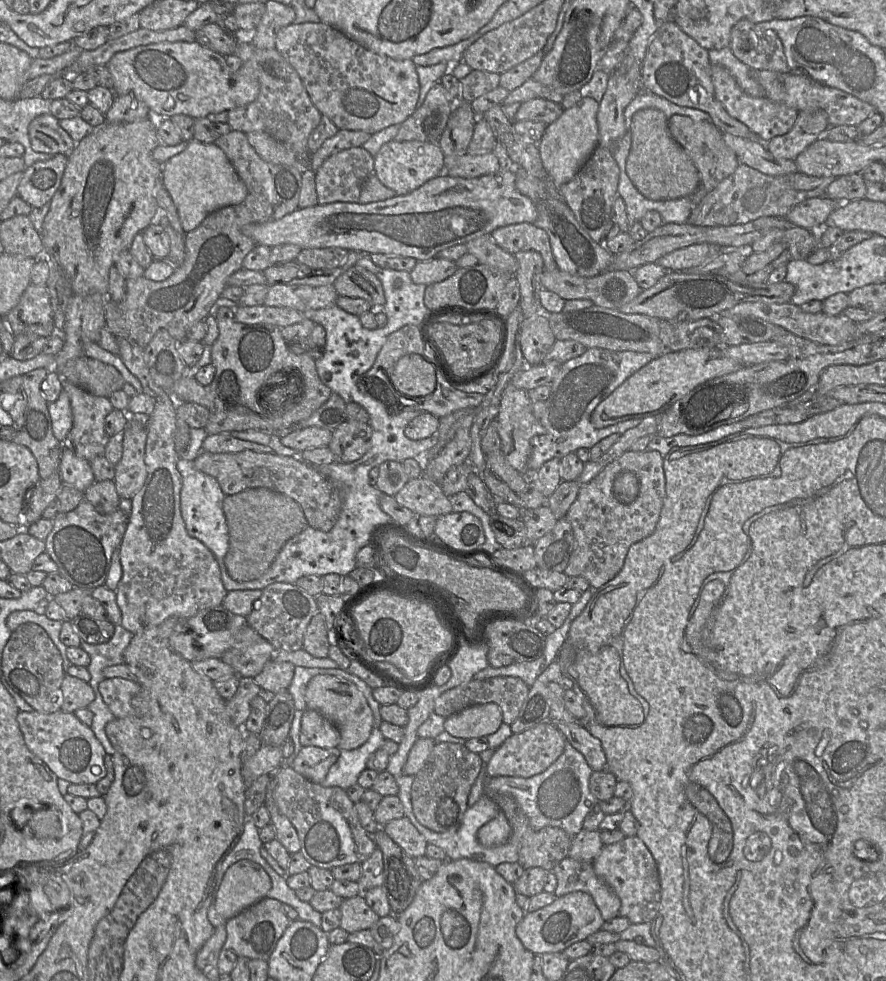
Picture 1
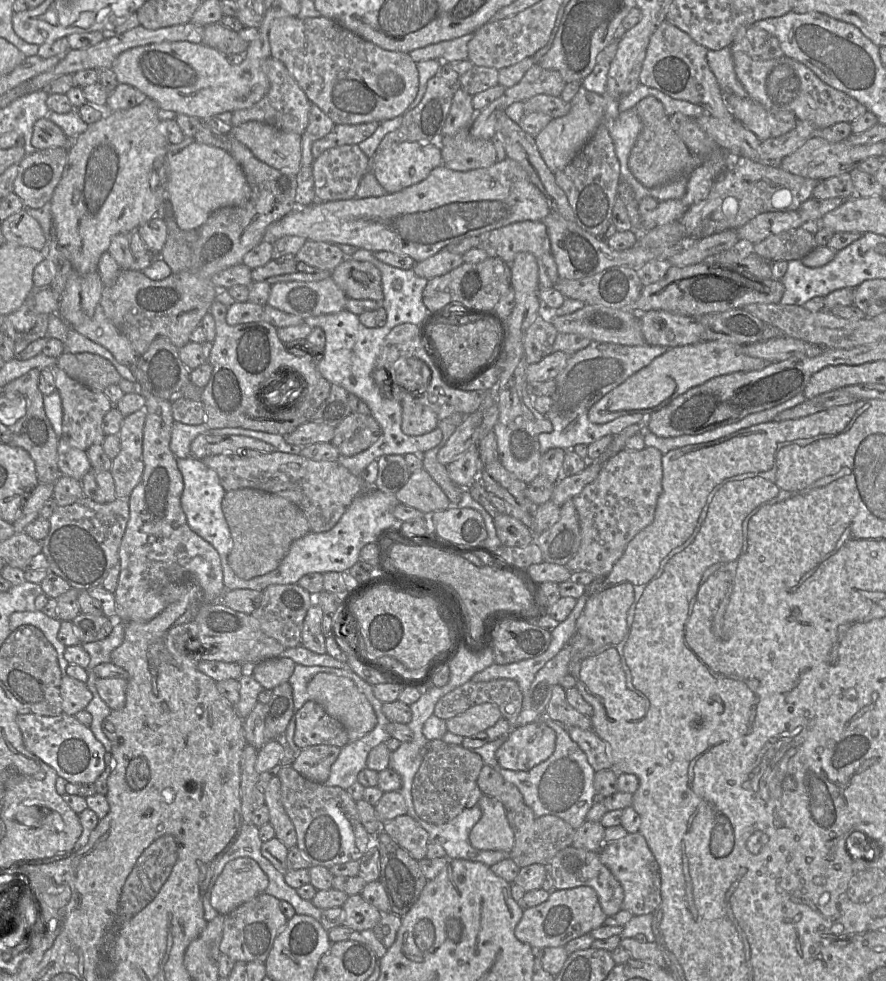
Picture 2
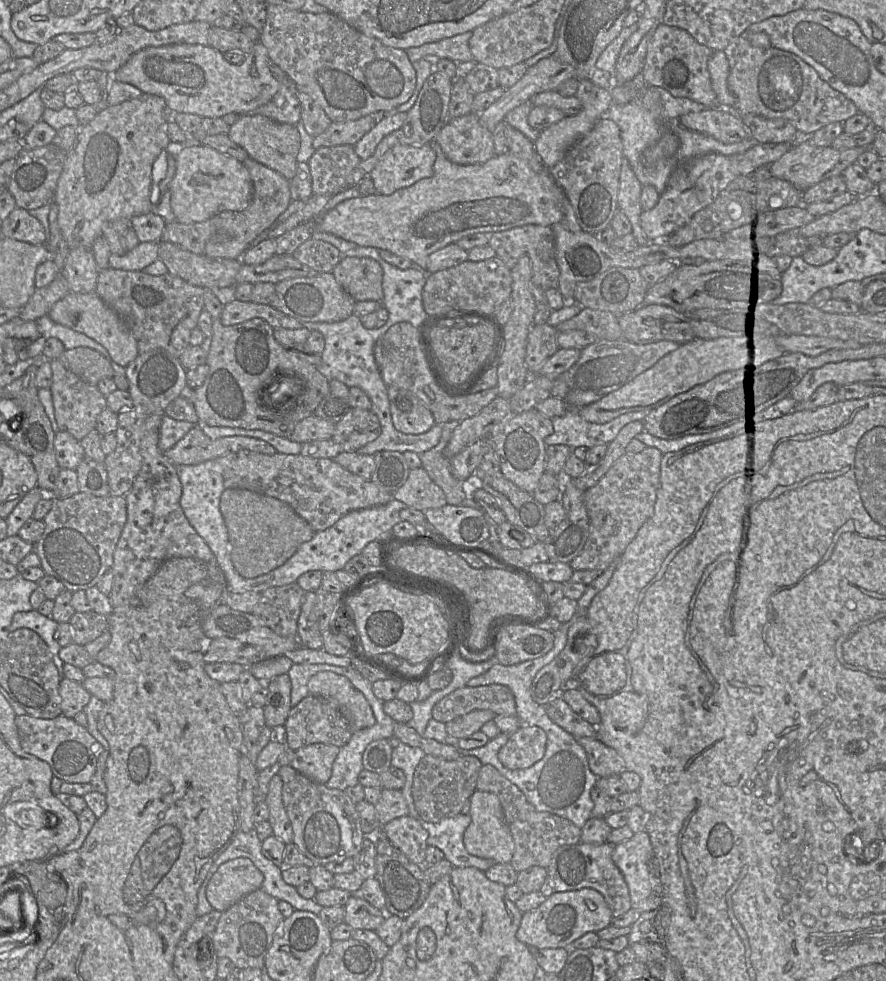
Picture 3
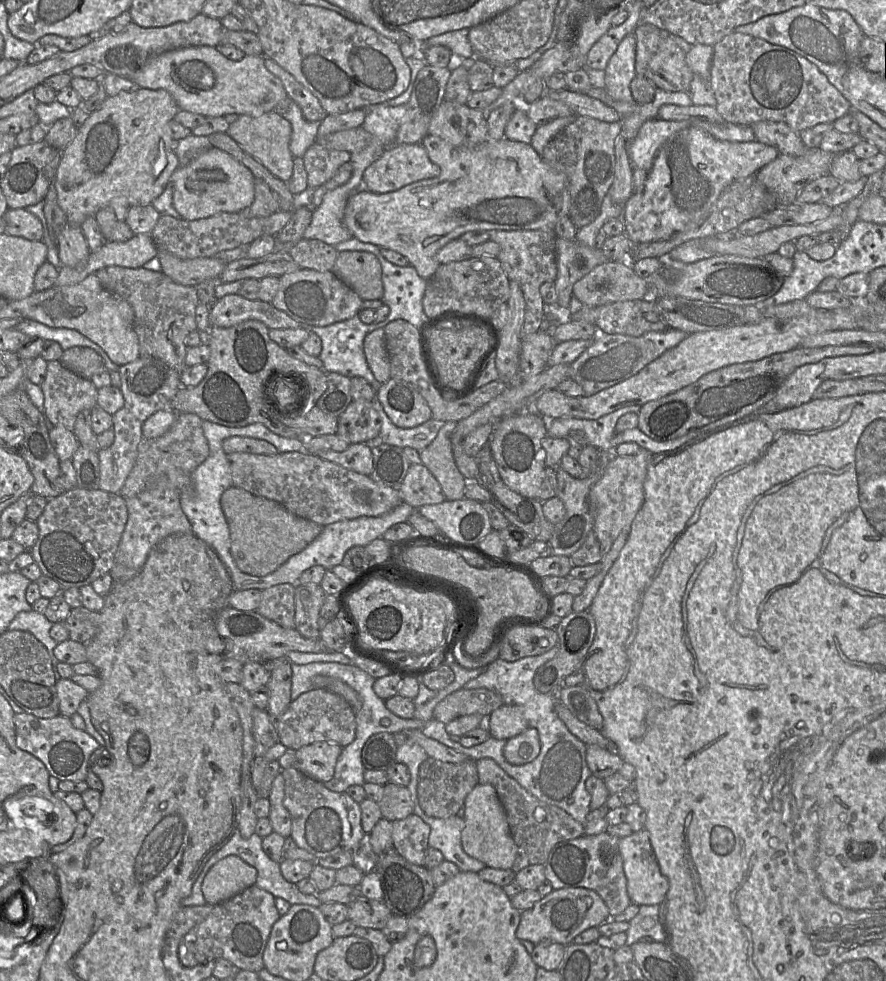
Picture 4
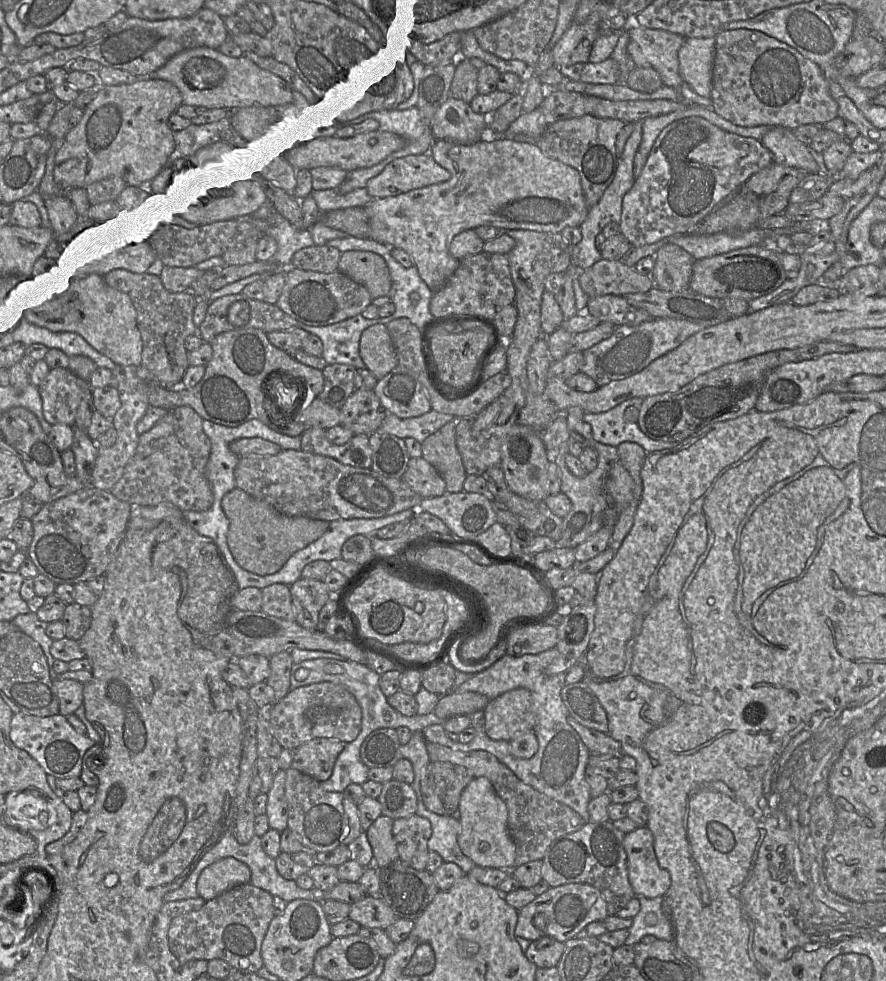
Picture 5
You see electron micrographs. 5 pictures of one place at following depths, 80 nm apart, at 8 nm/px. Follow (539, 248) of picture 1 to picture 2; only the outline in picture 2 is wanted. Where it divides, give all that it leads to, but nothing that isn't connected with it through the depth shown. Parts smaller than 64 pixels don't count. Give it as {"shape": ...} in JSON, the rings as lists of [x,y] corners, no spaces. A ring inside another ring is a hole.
{"shape":[[[521,221],[495,229],[488,234],[487,241],[496,256],[508,264],[521,252],[532,253],[538,264],[539,291],[554,288],[557,284],[558,268],[542,221]]]}

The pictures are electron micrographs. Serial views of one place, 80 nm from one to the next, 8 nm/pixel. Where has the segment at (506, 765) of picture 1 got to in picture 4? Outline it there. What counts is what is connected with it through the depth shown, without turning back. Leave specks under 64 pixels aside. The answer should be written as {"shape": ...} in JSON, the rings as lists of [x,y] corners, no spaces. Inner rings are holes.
{"shape":[[[528,727],[521,734],[507,740],[503,749],[505,759],[512,765],[533,761],[540,753],[540,740],[536,728]]]}

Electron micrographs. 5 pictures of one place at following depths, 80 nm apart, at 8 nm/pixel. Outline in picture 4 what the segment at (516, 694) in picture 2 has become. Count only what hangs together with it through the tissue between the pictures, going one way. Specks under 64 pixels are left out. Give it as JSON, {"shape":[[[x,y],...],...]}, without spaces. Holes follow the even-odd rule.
{"shape":[[[461,688],[441,700],[433,710],[433,719],[444,724],[471,714],[490,715],[504,704],[501,695],[486,688]]]}

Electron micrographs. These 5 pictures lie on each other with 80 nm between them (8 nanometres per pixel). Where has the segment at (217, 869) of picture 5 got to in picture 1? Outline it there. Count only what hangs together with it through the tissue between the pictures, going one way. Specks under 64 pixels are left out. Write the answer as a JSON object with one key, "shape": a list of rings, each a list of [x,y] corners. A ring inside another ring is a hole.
{"shape":[[[239,860],[224,875],[213,906],[227,921],[261,901],[271,889],[265,870],[251,860]]]}

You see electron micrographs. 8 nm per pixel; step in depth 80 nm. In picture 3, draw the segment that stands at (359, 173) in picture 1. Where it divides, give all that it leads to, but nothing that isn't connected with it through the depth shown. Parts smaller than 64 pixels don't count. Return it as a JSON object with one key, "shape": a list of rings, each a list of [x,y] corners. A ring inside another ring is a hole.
{"shape":[[[351,145],[321,147],[308,161],[314,195],[334,196],[348,189],[347,178],[361,159]]]}

